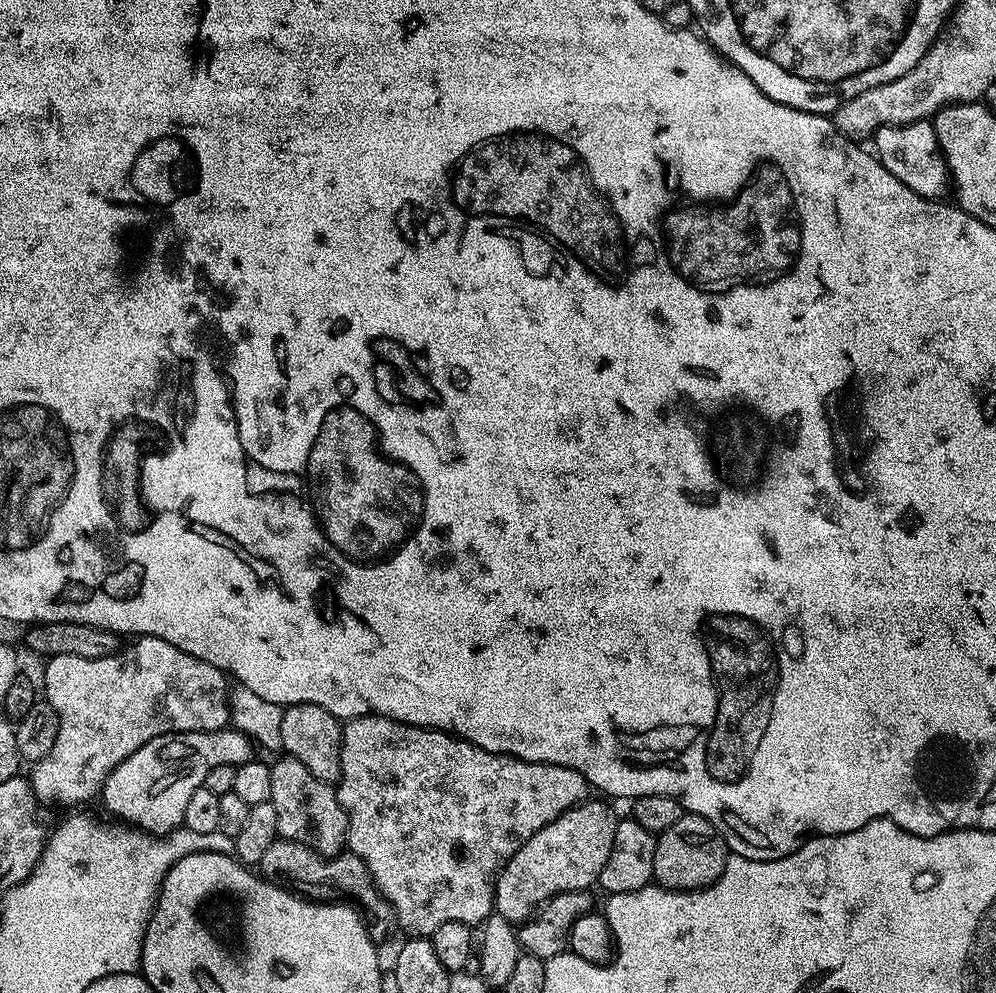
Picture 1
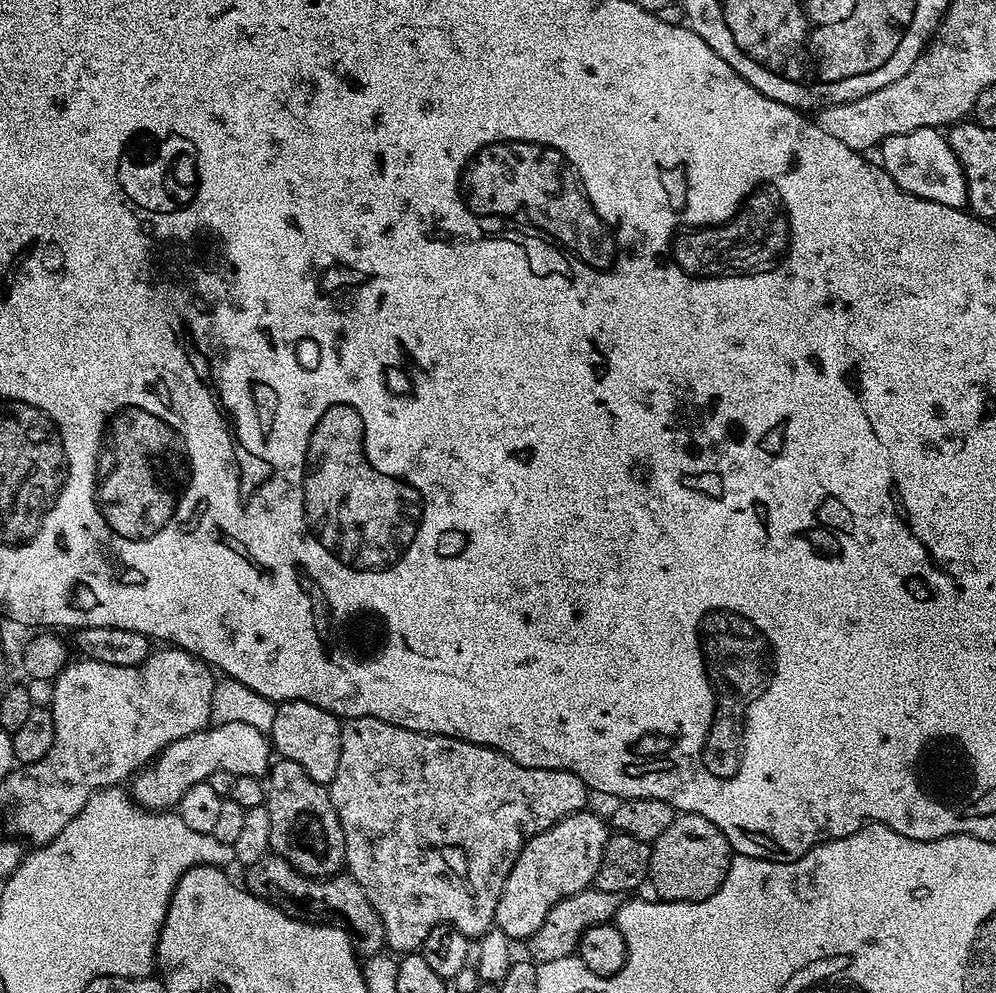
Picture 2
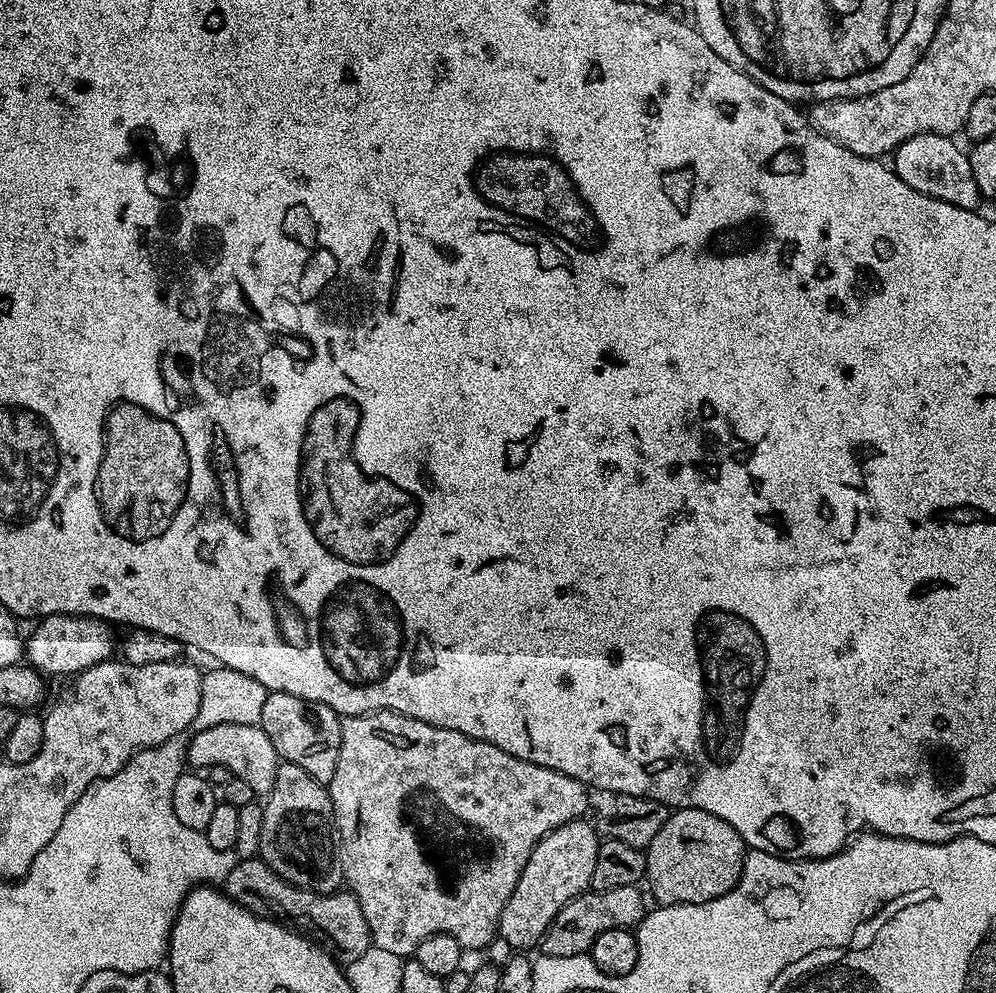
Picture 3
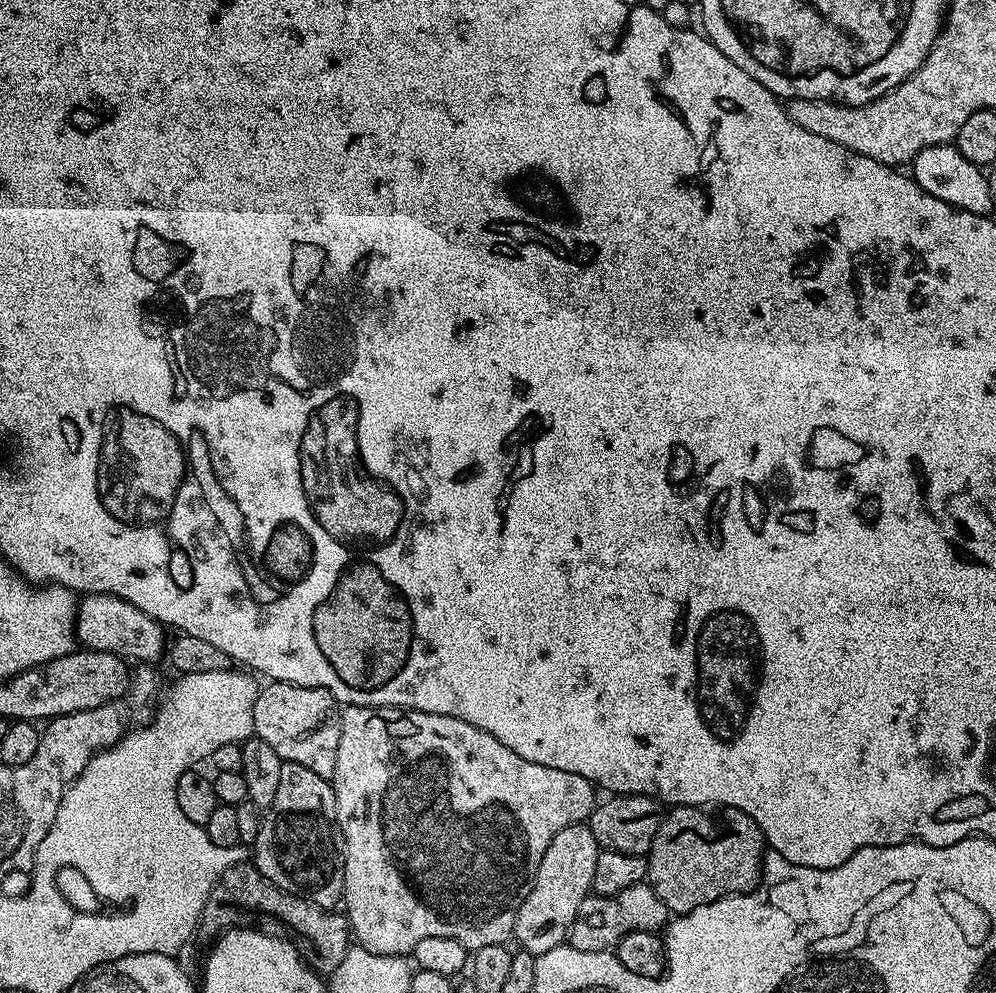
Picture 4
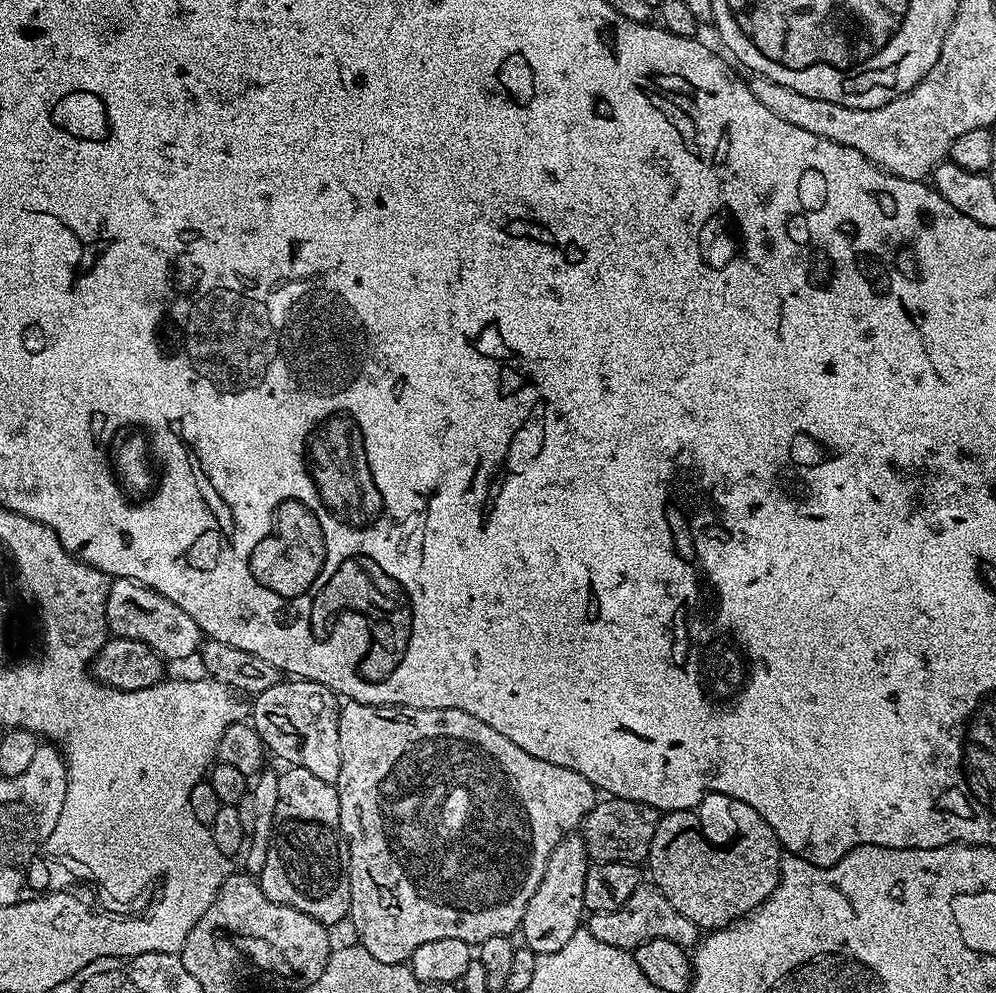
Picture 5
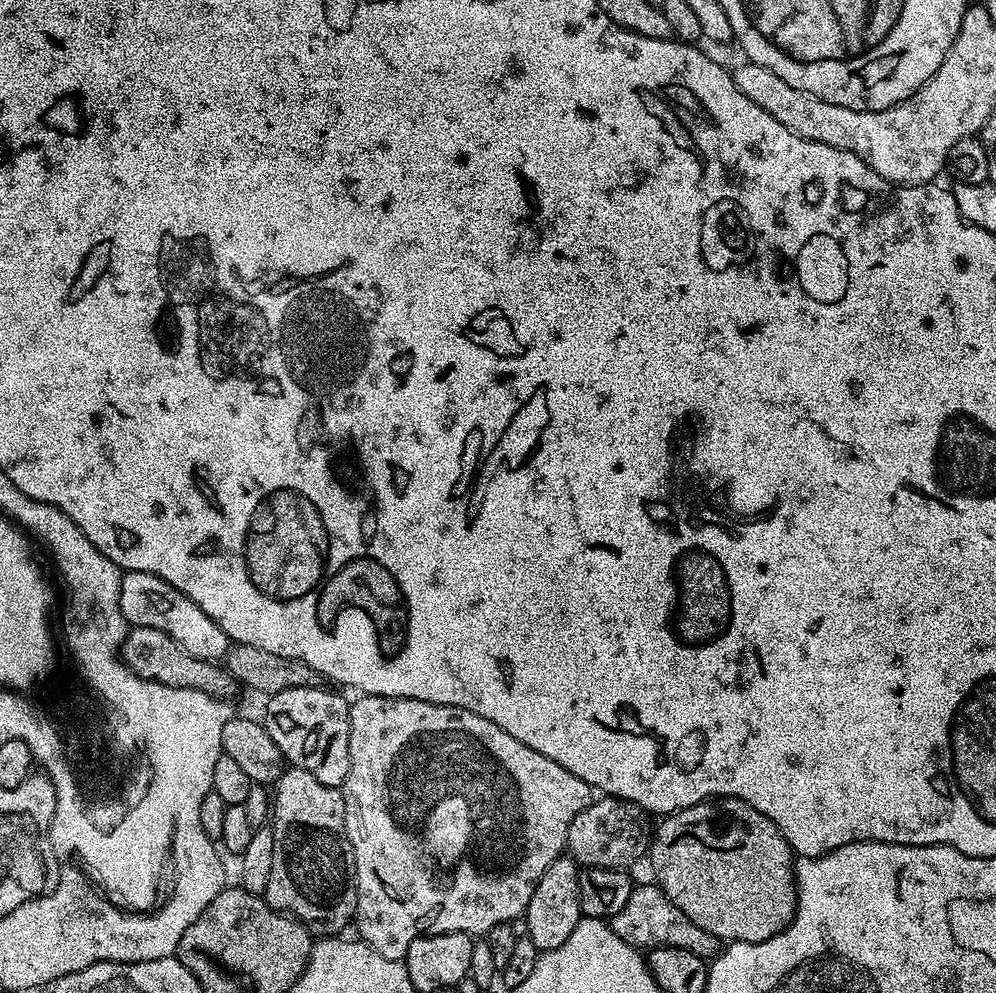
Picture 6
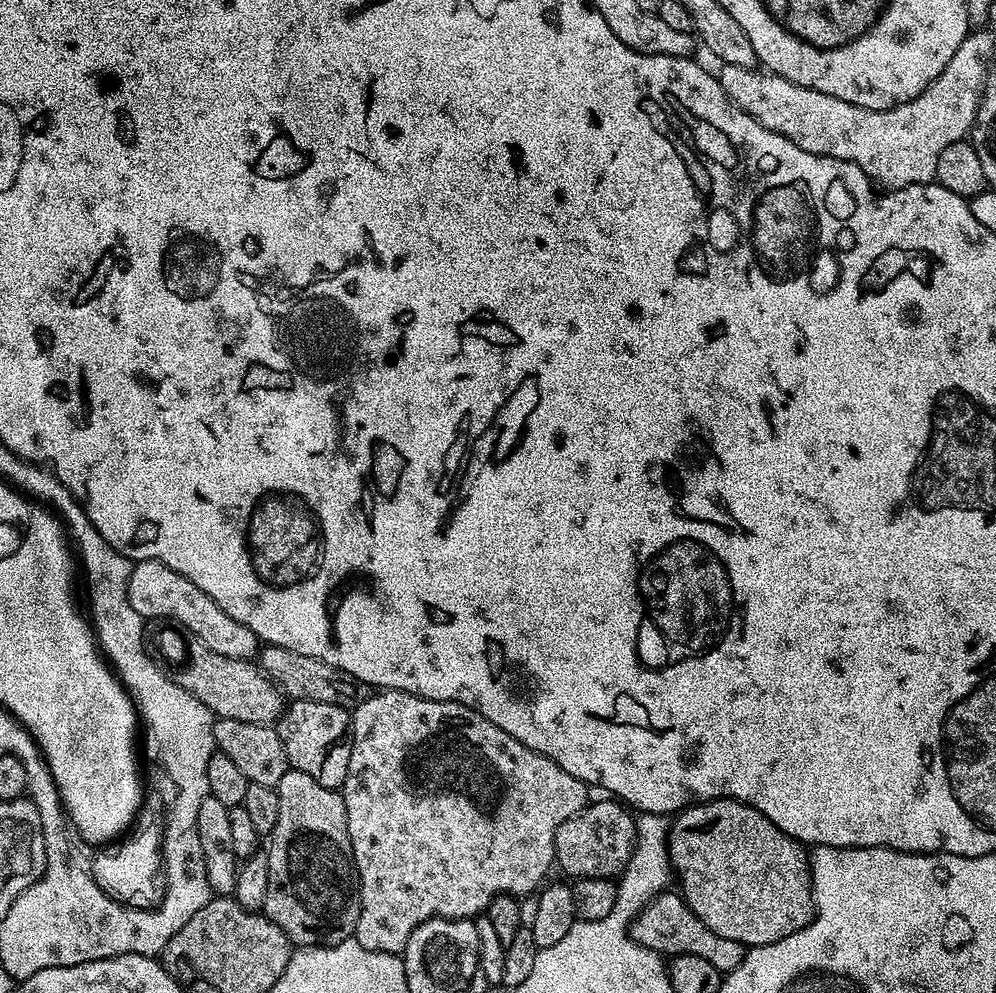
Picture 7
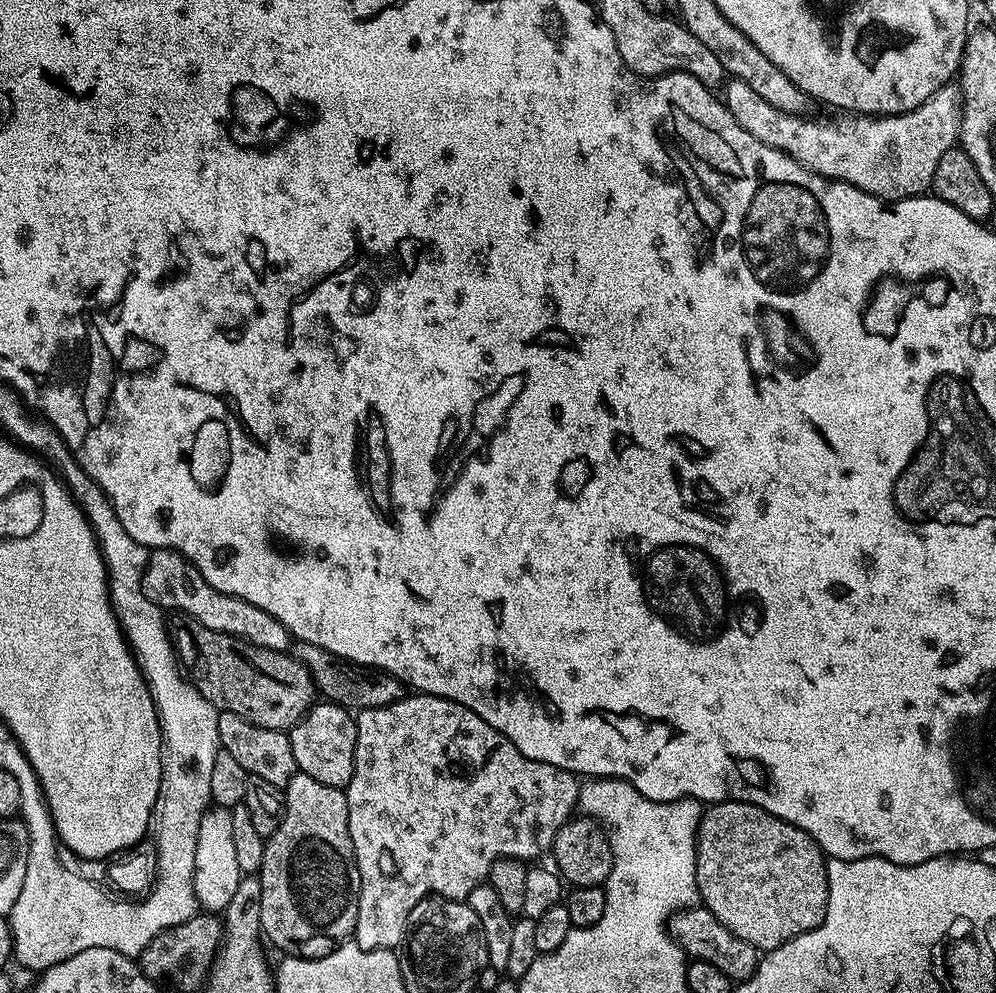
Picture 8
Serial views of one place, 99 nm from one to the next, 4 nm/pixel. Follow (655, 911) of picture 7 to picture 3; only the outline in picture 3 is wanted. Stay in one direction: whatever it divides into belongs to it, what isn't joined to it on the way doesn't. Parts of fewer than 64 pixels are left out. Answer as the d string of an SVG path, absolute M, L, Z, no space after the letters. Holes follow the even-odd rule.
M637 885L618 886L618 890L606 890L605 892L586 891L581 896L576 896L550 922L550 926L544 932L538 945L539 951L545 956L554 958L574 958L591 953L598 934L605 930L615 928L635 929L636 925L644 919L646 907L644 908L645 893Z

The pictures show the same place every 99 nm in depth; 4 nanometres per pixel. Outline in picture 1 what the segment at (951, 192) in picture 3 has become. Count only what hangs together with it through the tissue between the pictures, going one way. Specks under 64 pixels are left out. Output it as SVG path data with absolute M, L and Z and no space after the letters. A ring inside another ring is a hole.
M931 119L916 120L912 124L898 124L879 128L874 133L875 140L874 155L876 159L882 166L886 166L886 170L890 170L890 174L894 174L894 178L898 178L898 182L906 182L906 186L910 186L910 190L914 190L914 194L924 196L928 200L935 200L943 197L944 191L946 193L949 191L948 164L944 161L944 153L940 151L940 143L936 137L936 126Z

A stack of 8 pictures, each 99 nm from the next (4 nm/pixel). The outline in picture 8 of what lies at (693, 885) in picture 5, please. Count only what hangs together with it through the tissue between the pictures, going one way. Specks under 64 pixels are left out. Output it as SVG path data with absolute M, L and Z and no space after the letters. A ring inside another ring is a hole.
M721 800L719 804L714 804L703 809L700 817L700 825L696 830L696 894L699 903L726 926L738 938L750 942L758 950L771 950L806 934L810 930L817 928L824 921L826 906L828 905L828 866L824 851L821 850L810 838L810 834L803 832L796 824L791 824L785 820L780 820L774 814L762 810L753 804L747 804L741 800Z

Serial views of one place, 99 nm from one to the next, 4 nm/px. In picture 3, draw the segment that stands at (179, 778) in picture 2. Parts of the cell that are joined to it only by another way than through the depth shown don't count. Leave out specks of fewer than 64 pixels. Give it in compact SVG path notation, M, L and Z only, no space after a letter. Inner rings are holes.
M219 724L201 727L186 744L186 760L193 769L203 769L203 764L217 764L225 768L235 779L246 782L257 797L267 798L274 790L274 778L278 774L281 758L274 750L274 742L266 738L256 724Z

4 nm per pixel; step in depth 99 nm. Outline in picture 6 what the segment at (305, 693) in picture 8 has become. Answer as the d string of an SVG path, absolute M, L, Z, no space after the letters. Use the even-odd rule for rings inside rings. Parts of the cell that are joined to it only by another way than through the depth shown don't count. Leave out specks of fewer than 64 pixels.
M150 626L129 627L128 637L120 647L120 659L134 675L166 686L197 688L200 692L217 698L230 695L232 688L234 689L232 677L219 663L195 660L193 656L186 654L186 650L182 650L182 646L178 646L178 642L174 642L168 634L162 630L154 630Z

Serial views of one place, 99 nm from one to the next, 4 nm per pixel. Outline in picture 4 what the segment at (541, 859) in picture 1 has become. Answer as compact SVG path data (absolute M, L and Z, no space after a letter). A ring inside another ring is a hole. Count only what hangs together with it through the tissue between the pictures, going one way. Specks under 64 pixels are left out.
M587 823L571 824L566 830L554 834L554 842L546 846L546 854L542 854L530 887L523 893L515 911L512 931L515 942L523 951L537 957L565 943L570 922L574 922L574 914L578 914L578 906L582 906L592 892L594 869L601 850Z

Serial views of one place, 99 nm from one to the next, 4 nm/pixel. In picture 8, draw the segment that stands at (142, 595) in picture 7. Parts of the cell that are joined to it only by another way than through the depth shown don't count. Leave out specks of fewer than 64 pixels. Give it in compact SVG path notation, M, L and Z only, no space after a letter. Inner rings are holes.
M158 548L148 553L146 570L142 578L142 590L150 602L159 604L161 609L177 608L189 620L197 620L202 626L206 626L215 632L221 632L226 636L237 636L240 640L274 650L275 652L288 652L294 641L282 622L264 610L258 610L258 606L250 606L250 602L234 598L230 594L222 594L214 590L198 574L198 570L184 556L171 552L168 548Z

